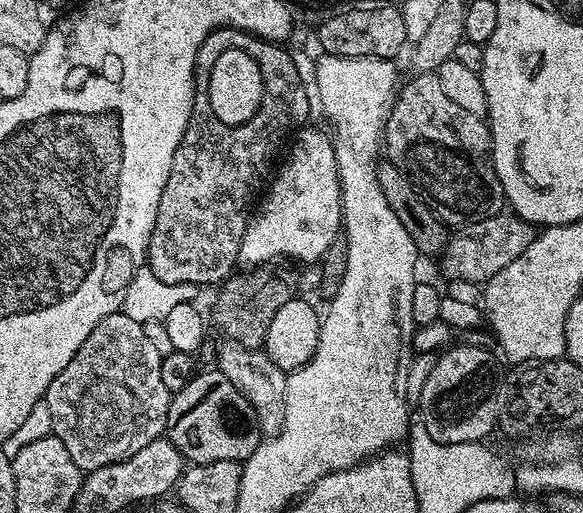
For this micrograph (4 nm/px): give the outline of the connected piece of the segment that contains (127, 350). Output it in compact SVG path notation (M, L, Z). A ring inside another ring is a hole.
M123 311L102 319L102 323L90 331L86 343L78 347L78 355L62 367L44 394L43 404L50 411L51 436L62 439L66 451L70 451L70 459L74 459L85 474L130 459L130 455L142 451L142 447L165 436L173 393L162 383L162 349L148 338L148 332Z

